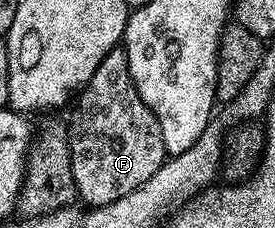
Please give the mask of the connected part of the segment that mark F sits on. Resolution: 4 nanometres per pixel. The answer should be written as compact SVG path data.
M117 46L107 53L102 63L96 68L94 75L77 97L78 103L73 111L67 140L69 143L69 158L71 159L72 178L75 179L78 198L85 201L90 208L106 206L123 195L137 190L143 183L151 179L168 153L163 144L163 133L154 112L147 107L139 97L138 88L131 79L130 68L127 67L127 57L124 48Z

